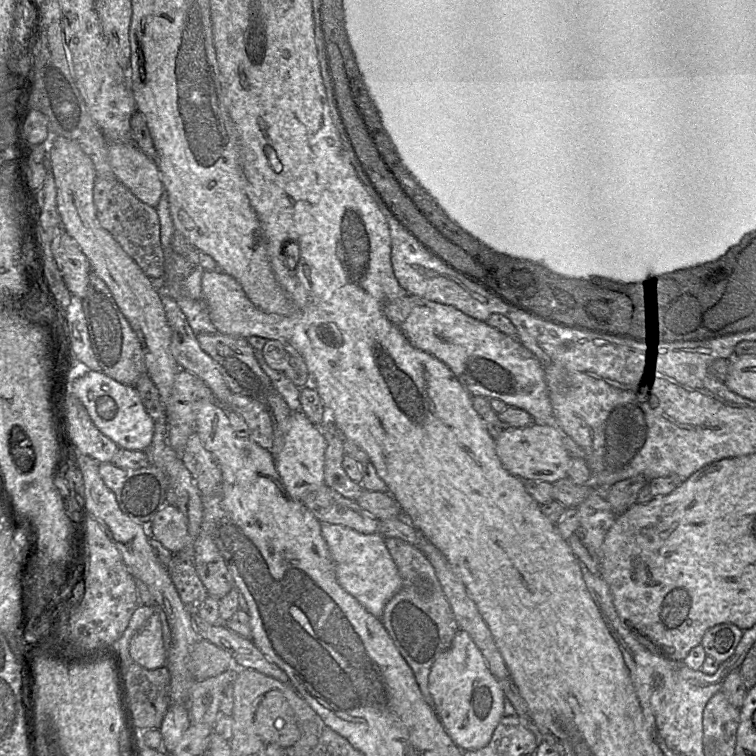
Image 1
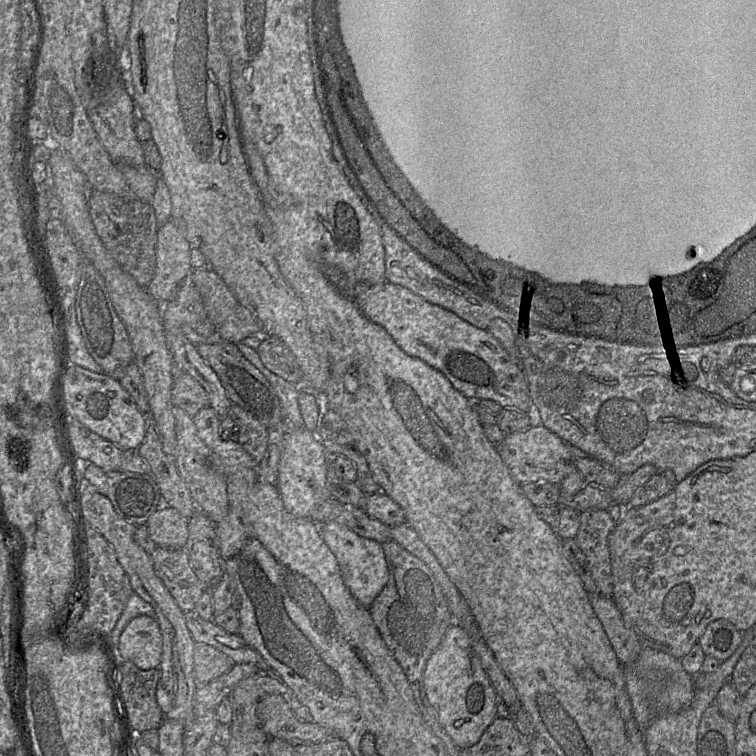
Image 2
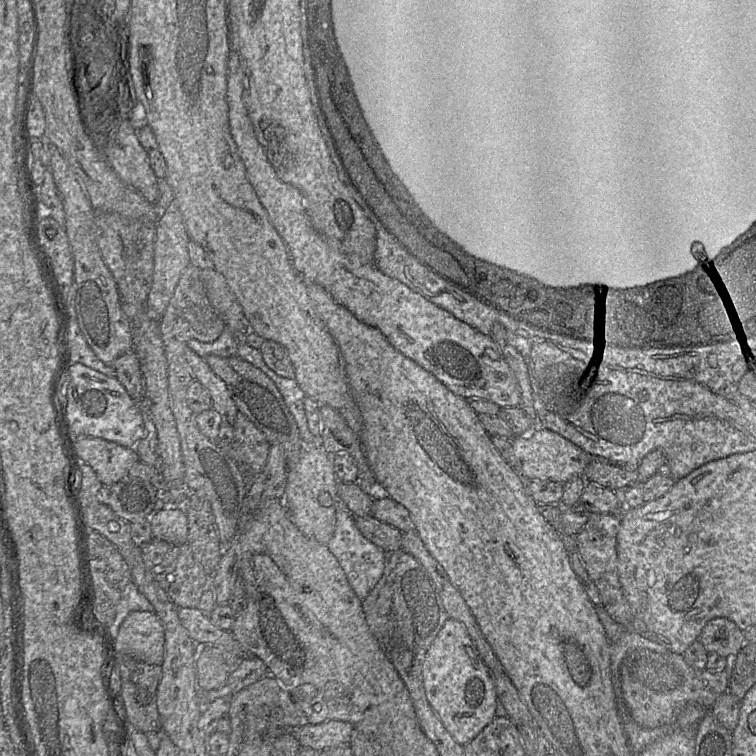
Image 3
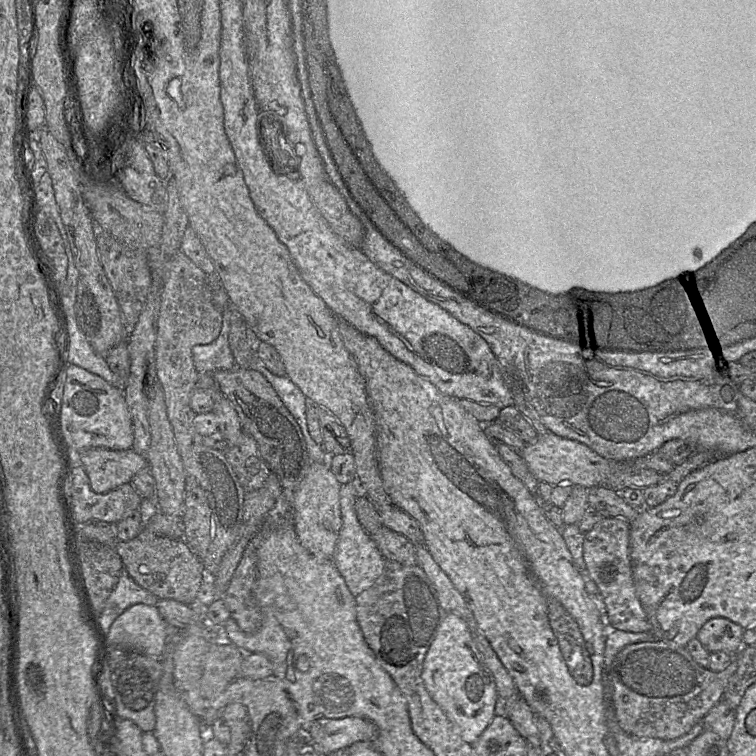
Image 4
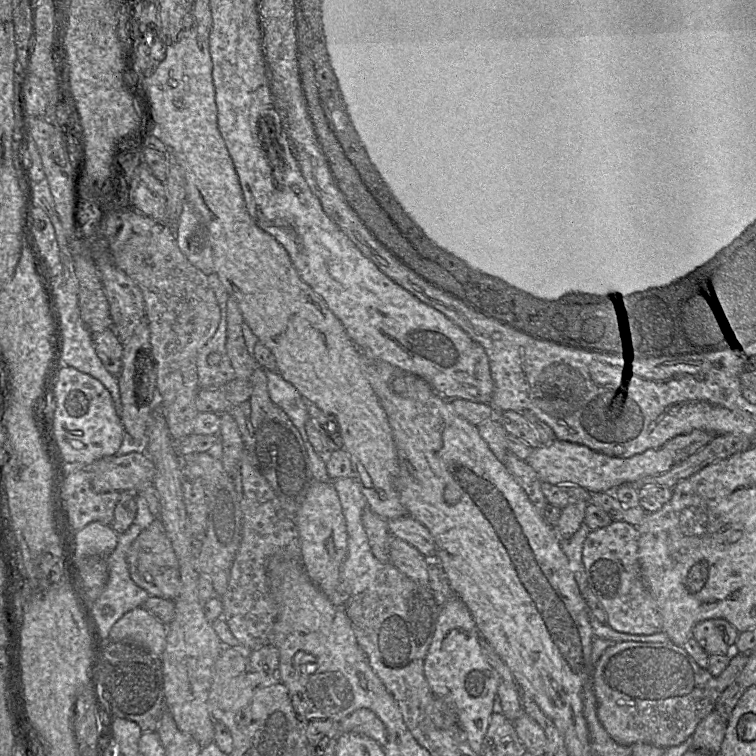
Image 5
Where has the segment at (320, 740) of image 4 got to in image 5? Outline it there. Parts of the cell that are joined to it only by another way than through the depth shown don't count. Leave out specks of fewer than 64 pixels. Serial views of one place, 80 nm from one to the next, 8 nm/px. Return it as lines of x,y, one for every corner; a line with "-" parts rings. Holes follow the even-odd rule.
368,708
357,709
339,722
339,736
347,732
366,735
377,741
380,746
384,746
387,742
384,723

